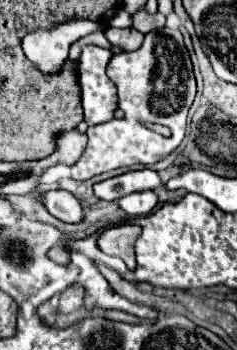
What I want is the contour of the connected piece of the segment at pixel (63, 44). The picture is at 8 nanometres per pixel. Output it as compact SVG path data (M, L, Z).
M73 19L73 21L67 21L67 23L55 25L53 29L51 29L51 27L49 27L49 29L33 29L33 31L27 31L25 37L21 39L21 49L23 49L25 57L27 57L29 61L33 61L33 65L35 65L39 71L43 71L45 75L51 75L51 73L57 73L57 71L65 65L65 59L67 59L67 55L69 55L69 47L71 47L75 41L79 41L81 37L97 31L99 27L103 27L103 25L93 23L93 21L87 21L87 19Z

